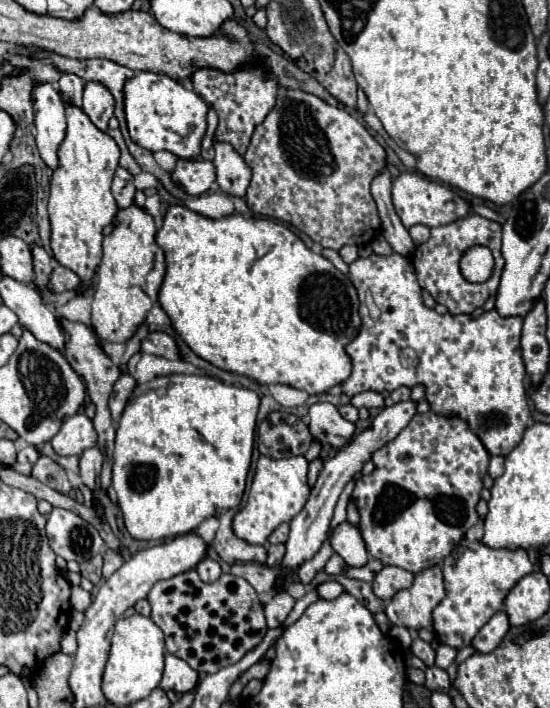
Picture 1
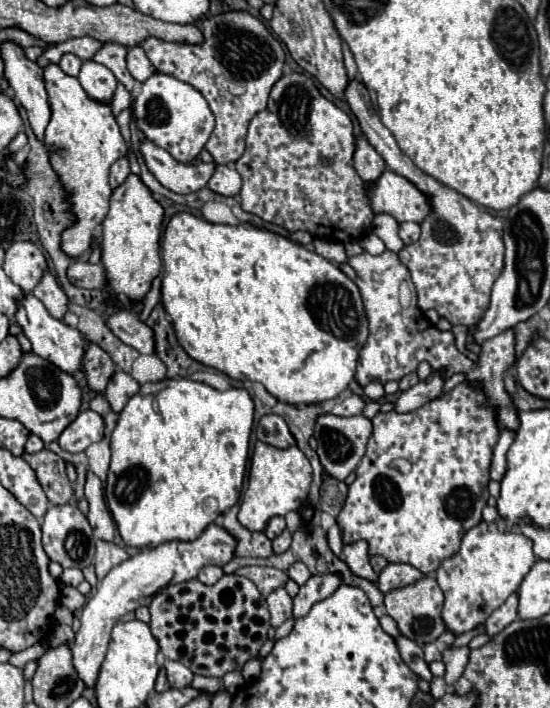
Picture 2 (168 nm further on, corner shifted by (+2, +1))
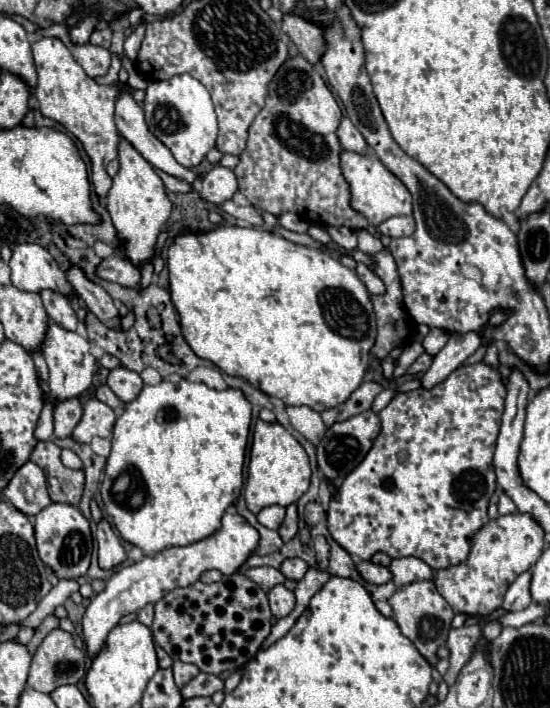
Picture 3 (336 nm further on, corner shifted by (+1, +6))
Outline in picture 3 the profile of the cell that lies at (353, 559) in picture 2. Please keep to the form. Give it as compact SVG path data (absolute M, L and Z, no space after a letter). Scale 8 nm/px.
M359 562L357 564L357 570L363 576L363 580L367 580L369 584L375 584L375 586L381 586L381 584L385 584L385 582L391 580L389 568L375 566L373 562Z

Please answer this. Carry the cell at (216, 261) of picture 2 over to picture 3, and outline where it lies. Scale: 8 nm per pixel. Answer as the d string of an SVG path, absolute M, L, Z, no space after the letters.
M219 226L207 234L191 234L191 232L179 234L167 252L167 262L169 262L171 298L181 316L181 332L199 358L213 362L219 370L223 370L229 376L245 378L247 382L251 382L255 388L259 388L267 396L275 396L275 398L283 400L285 406L309 406L311 410L317 410L317 412L323 412L323 410L335 408L337 404L343 404L353 394L353 390L357 390L361 386L363 376L369 368L369 354L371 354L371 348L377 338L375 312L373 312L371 296L369 296L365 284L359 280L359 276L353 270L345 268L331 254L317 250L317 248L293 244L273 232L241 228L241 226Z

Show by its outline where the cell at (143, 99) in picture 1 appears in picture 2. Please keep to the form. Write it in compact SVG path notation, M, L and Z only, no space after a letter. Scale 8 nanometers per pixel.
M154 73L142 83L142 91L134 99L132 113L136 127L146 135L146 139L166 149L180 163L196 159L214 129L214 115L202 93L164 73Z

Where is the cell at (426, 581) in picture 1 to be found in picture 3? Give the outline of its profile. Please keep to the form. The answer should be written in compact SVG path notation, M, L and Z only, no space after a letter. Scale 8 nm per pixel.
M419 580L419 582L407 584L389 598L389 604L393 608L393 618L399 624L401 632L415 644L415 648L425 656L425 660L431 666L435 666L439 660L437 650L439 646L445 644L451 628L451 620L455 616L451 606L445 602L445 598L439 596L439 592L435 590L435 584L431 580Z

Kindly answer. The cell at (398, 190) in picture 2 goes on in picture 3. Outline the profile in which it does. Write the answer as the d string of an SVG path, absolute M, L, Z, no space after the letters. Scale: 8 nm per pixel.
M341 150L339 166L343 170L343 176L347 178L347 184L351 186L351 208L357 210L359 214L363 214L369 220L369 224L377 226L391 216L399 216L399 214L409 216L411 214L411 194L401 184L401 180L397 176L393 176L379 162L379 158L375 154L371 154L371 152L357 154L357 152L349 152L349 150Z

